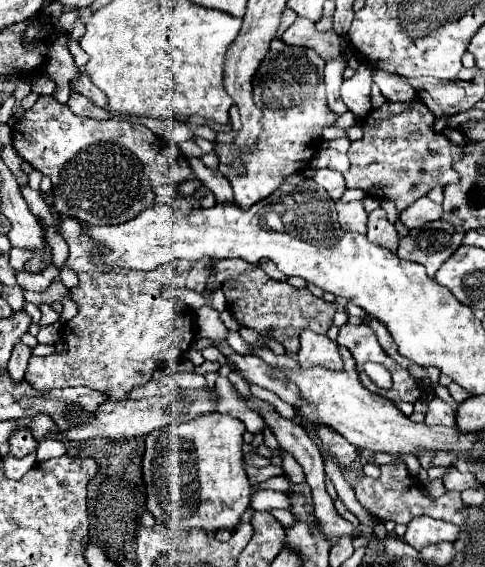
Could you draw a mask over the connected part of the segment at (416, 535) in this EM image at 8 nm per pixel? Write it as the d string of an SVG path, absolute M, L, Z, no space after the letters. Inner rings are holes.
M416 517L408 523L408 531L404 535L404 541L412 545L416 551L420 551L426 545L442 543L442 541L456 541L460 527L454 523L430 519L430 517Z

